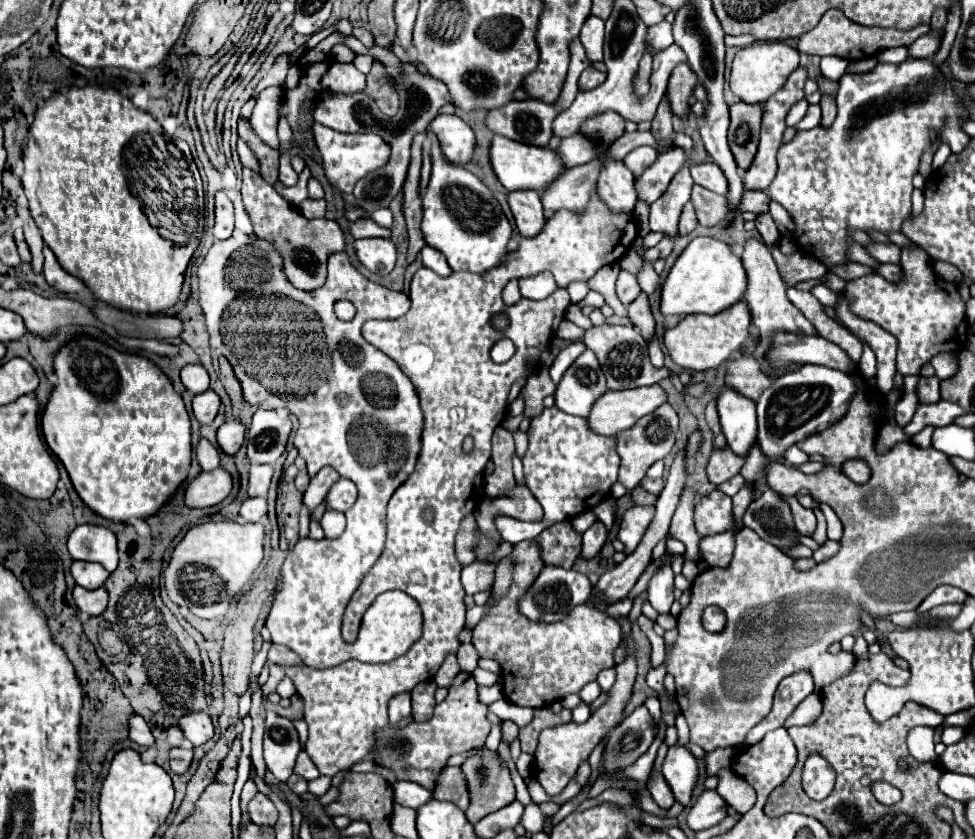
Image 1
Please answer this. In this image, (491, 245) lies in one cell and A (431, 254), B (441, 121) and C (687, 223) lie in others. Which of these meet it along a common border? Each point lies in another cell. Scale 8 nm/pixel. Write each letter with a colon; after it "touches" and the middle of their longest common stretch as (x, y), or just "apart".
A: touches (443, 254)
B: touches (447, 159)
C: apart

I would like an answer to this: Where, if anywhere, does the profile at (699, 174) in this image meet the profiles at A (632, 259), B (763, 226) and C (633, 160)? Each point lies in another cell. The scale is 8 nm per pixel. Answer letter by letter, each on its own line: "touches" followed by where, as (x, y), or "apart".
A: apart
B: apart
C: apart

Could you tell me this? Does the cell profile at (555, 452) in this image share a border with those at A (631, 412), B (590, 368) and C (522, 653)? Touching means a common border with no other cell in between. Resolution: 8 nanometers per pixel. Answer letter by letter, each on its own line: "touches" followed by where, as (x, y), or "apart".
A: touches (596, 432)
B: touches (568, 412)
C: touches (524, 540)

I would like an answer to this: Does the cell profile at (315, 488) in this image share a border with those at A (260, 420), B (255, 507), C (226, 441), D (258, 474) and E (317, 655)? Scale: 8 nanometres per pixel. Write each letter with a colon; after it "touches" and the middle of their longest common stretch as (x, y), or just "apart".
A: apart
B: apart
C: apart
D: apart
E: touches (329, 466)

